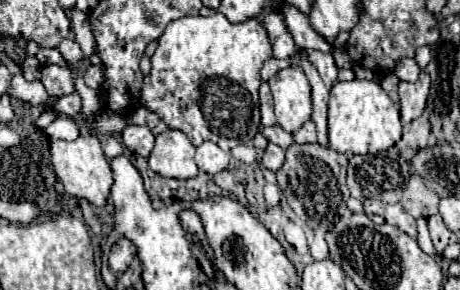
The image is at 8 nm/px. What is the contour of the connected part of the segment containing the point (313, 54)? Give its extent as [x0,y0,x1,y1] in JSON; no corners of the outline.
[307,51,339,87]

